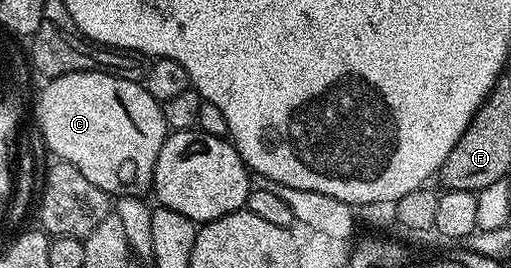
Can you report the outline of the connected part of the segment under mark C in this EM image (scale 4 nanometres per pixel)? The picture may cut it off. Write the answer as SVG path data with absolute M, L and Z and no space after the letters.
M71 71L65 77L68 78L68 93L56 93L56 148L51 154L61 163L74 165L86 181L98 185L98 189L110 197L147 196L158 153L170 134L163 106L150 97L143 83L126 81L116 75L101 71Z

